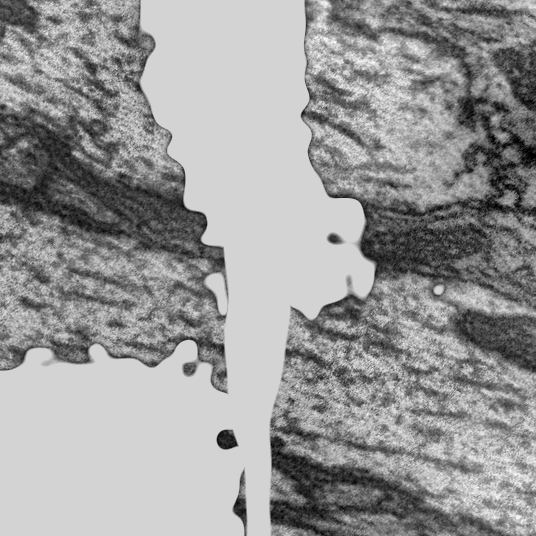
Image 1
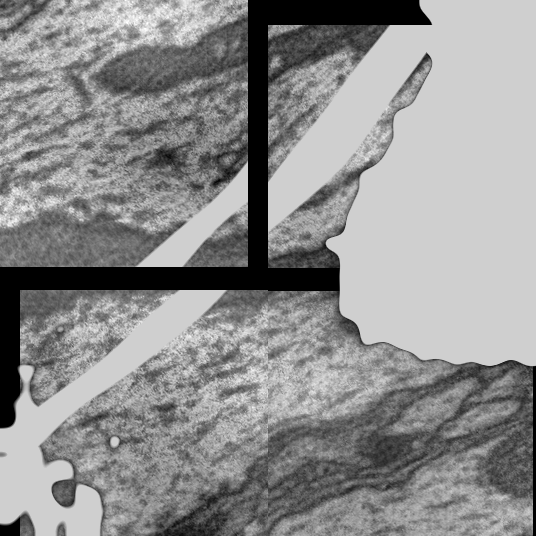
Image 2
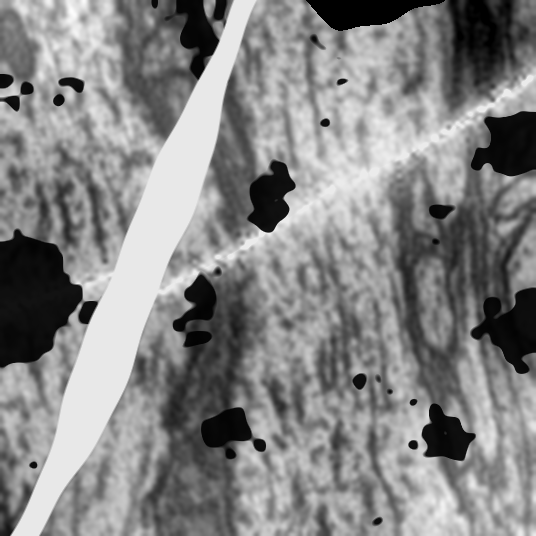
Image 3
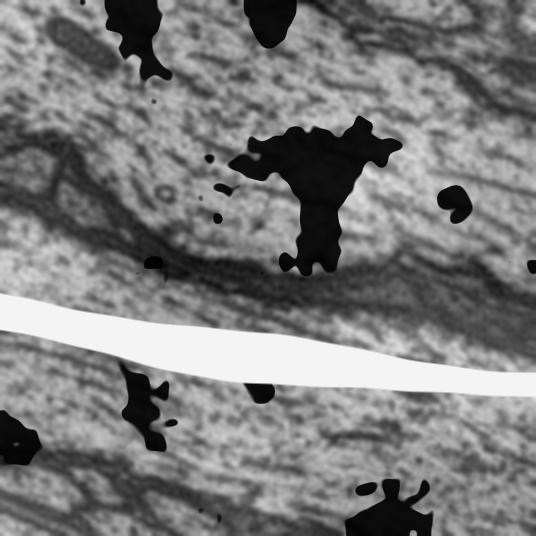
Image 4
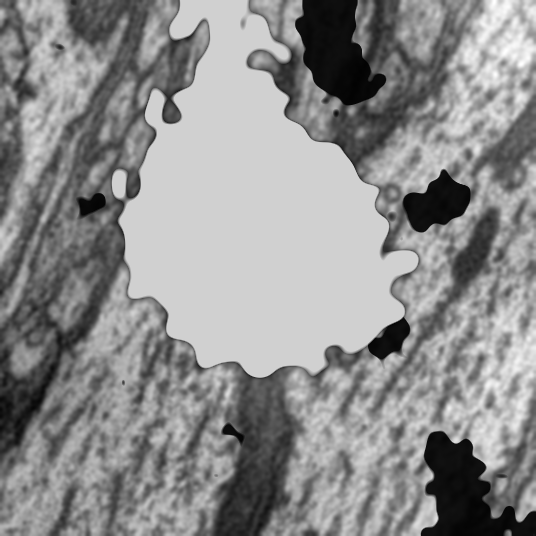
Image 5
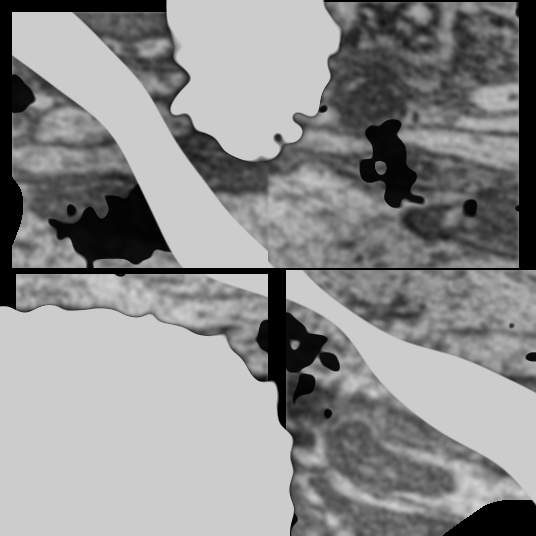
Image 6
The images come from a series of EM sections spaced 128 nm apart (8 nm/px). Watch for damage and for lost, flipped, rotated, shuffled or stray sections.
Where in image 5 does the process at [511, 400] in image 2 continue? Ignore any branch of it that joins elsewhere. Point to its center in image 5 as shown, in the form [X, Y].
[118, 114]

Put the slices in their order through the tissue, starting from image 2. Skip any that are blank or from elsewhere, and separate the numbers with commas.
2, 5, 4, 3, 1, 6

